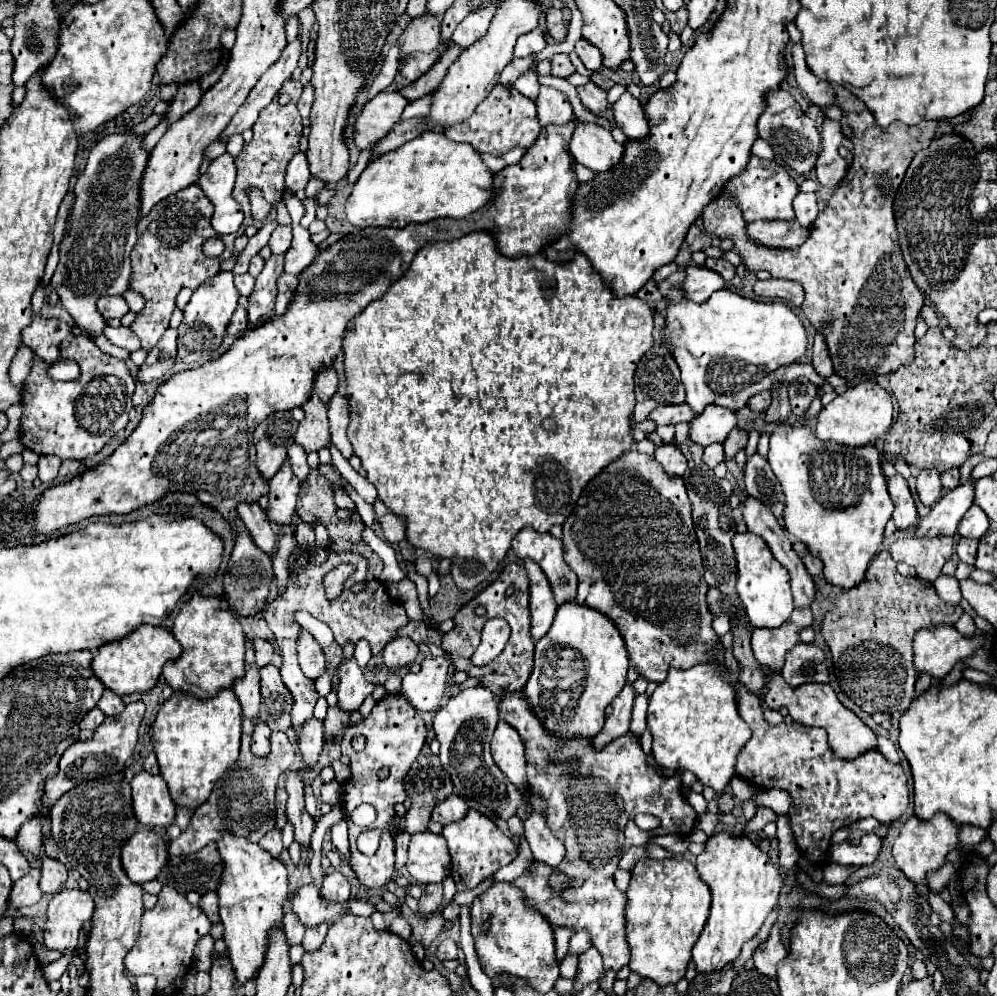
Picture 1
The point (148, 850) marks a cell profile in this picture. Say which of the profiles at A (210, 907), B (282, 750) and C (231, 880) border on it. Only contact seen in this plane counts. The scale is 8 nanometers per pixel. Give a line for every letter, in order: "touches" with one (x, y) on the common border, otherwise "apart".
A: apart
B: touches (166, 850)
C: apart

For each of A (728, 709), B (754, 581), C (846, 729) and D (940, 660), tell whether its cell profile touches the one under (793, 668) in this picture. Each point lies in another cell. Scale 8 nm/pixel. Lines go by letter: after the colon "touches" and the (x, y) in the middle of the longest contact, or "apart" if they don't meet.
A: apart
B: apart
C: touches (798, 685)
D: apart

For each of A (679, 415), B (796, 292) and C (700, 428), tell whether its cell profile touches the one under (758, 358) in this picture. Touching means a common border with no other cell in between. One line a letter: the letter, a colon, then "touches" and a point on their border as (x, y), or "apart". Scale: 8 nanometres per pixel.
A: touches (691, 408)
B: touches (773, 300)
C: touches (705, 407)

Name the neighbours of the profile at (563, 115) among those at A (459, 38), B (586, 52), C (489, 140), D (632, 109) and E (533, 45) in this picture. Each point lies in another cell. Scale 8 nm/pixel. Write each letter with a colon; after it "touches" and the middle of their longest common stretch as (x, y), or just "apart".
A: apart
B: apart
C: touches (537, 114)
D: apart
E: apart

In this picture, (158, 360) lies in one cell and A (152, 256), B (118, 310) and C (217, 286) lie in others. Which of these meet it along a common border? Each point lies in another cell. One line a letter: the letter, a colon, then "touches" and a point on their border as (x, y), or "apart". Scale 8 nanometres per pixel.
A: touches (158, 340)
B: apart
C: touches (176, 346)

